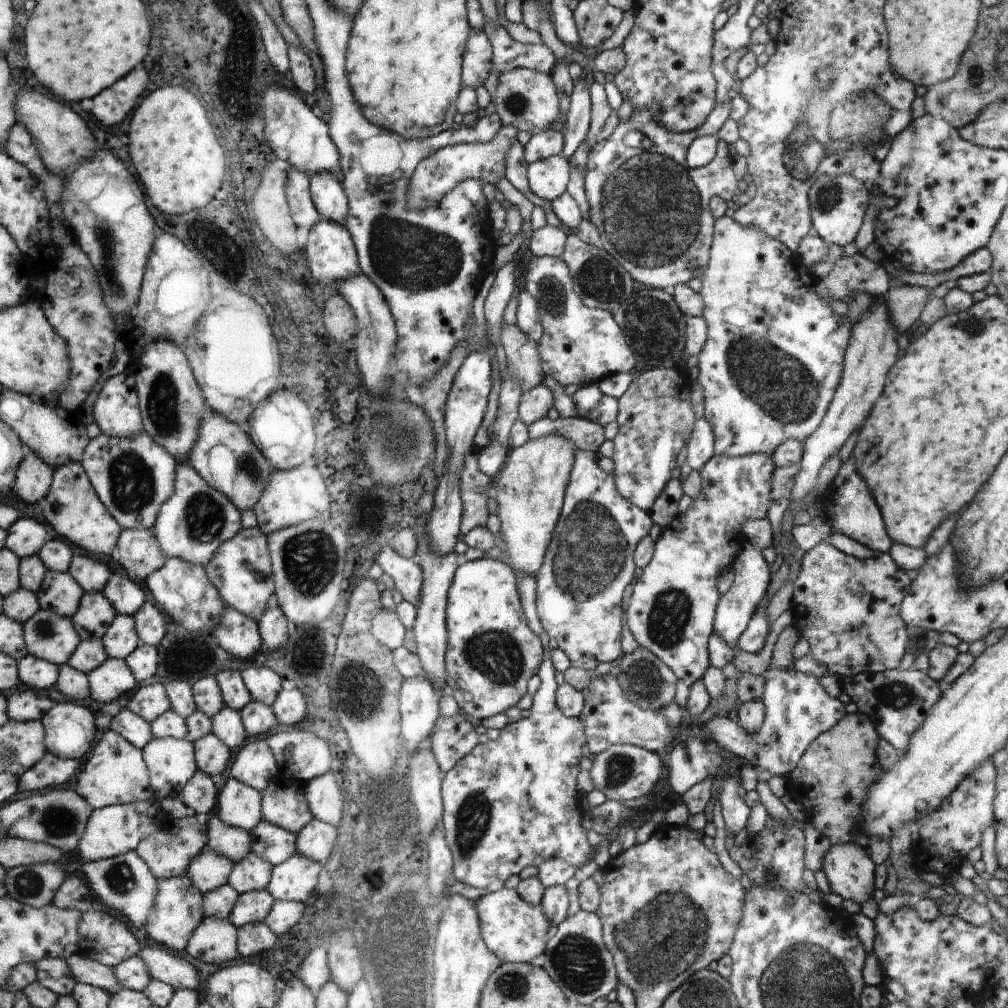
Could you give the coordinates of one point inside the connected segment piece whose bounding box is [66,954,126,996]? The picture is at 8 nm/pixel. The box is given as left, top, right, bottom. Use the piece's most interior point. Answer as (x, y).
(84, 970)

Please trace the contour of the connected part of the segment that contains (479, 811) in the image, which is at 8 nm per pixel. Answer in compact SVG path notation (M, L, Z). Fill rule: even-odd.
M544 649L544 658L540 667L539 677L541 684L536 694L533 695L533 705L530 709L530 717L511 721L500 731L500 736L496 740L488 741L485 744L477 744L466 756L463 756L447 773L442 775L442 798L443 817L442 823L445 830L444 836L448 843L454 867L454 877L464 884L484 889L493 893L499 891L506 878L512 874L518 874L525 866L532 865L539 867L548 859L556 857L565 860L577 869L588 864L588 854L590 854L590 844L586 838L583 826L580 826L580 807L578 806L578 792L576 792L576 776L580 772L578 762L582 758L582 746L584 746L584 726L579 717L567 717L557 704L558 685L554 679L555 667L551 660L551 651Z

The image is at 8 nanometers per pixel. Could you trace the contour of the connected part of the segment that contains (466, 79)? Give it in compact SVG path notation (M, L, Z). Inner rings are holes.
M472 29L467 38L466 54L463 55L463 86L476 90L483 86L493 68L493 48L484 31Z

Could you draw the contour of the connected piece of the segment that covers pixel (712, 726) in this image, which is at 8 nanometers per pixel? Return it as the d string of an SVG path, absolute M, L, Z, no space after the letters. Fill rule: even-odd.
M771 664L762 676L765 678L763 699L766 715L759 731L746 732L728 717L714 716L706 724L690 729L687 735L695 731L706 733L720 748L734 752L742 763L754 767L767 777L783 775L788 778L810 743L847 714L845 704L828 695L814 675L773 667Z

